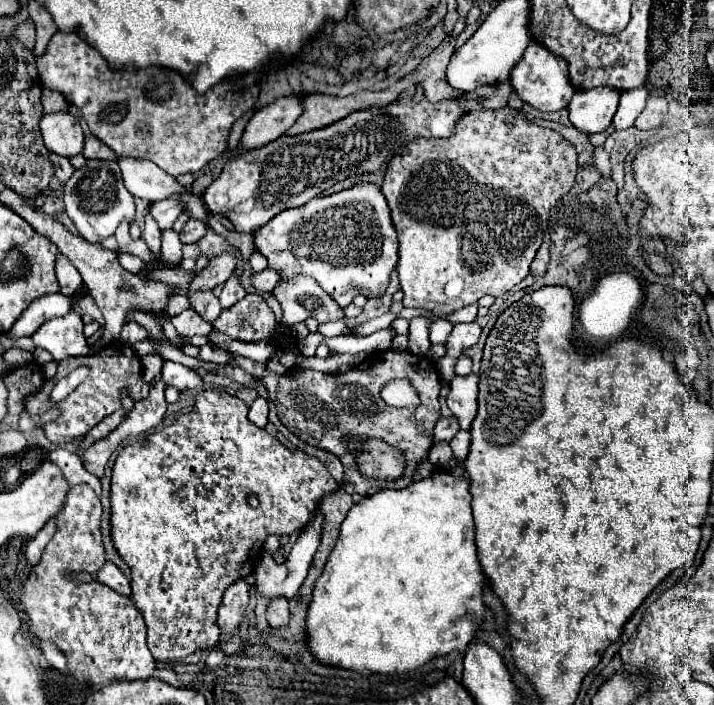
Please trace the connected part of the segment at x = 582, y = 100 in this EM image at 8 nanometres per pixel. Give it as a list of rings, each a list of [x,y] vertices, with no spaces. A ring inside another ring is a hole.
[[[616,89],[576,91],[568,105],[572,127],[582,133],[606,131],[616,113],[618,99],[620,93],[616,93]]]

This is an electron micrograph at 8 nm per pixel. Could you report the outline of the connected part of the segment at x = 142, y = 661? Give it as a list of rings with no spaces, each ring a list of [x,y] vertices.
[[[80,483],[70,489],[66,497],[64,509],[56,517],[56,533],[50,543],[46,545],[42,553],[42,561],[32,569],[28,581],[22,587],[22,605],[24,611],[30,617],[30,631],[36,639],[52,641],[60,647],[60,651],[66,655],[68,671],[78,681],[88,681],[94,685],[108,685],[112,681],[134,681],[134,679],[150,679],[156,669],[156,661],[150,655],[146,647],[146,623],[136,609],[134,601],[130,597],[124,597],[106,585],[100,585],[96,579],[88,583],[80,583],[70,579],[70,573],[90,573],[96,575],[100,565],[104,565],[104,547],[102,547],[102,535],[100,535],[100,517],[102,507],[96,493],[92,493],[92,487],[86,483]]]

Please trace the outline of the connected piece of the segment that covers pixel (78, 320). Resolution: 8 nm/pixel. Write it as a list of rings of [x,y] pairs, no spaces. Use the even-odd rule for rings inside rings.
[[[74,309],[64,317],[56,317],[46,321],[34,335],[32,341],[36,347],[42,347],[52,353],[53,360],[48,363],[48,370],[41,370],[46,381],[51,380],[62,359],[88,355],[90,347],[82,333],[82,317]]]

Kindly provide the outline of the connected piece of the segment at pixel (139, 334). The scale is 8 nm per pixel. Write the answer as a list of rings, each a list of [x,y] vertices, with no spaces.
[[[128,323],[128,325],[124,325],[120,339],[130,343],[130,345],[134,345],[138,341],[146,341],[148,339],[148,331],[144,327],[140,327],[138,323]]]

